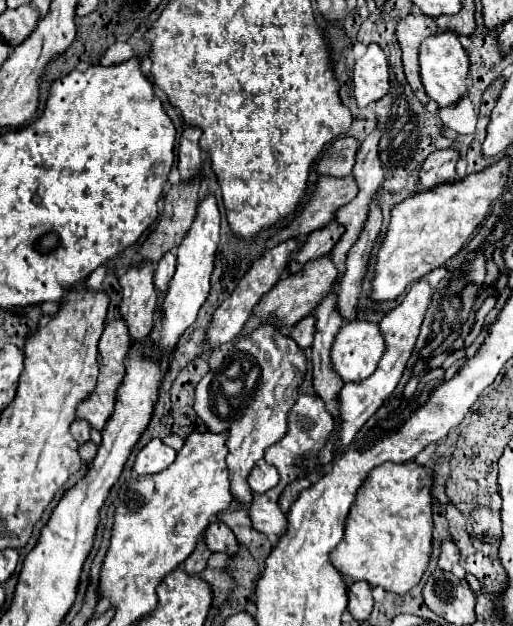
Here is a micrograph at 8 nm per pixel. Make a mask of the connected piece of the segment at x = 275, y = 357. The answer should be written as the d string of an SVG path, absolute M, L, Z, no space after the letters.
M261 323L251 335L239 339L225 355L221 367L207 373L195 387L193 409L199 419L209 431L215 431L217 427L217 431L227 433L231 493L245 509L249 509L249 503L253 501L247 475L255 463L263 459L265 449L285 435L287 411L297 401L305 371L305 355L297 343L273 327L273 323Z

